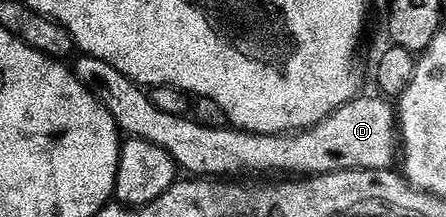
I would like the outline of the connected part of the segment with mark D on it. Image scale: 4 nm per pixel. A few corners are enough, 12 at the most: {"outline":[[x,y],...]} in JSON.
{"outline":[[108,62],[78,81],[183,173],[302,178],[396,160],[396,112],[355,99],[289,134],[164,114]]}

